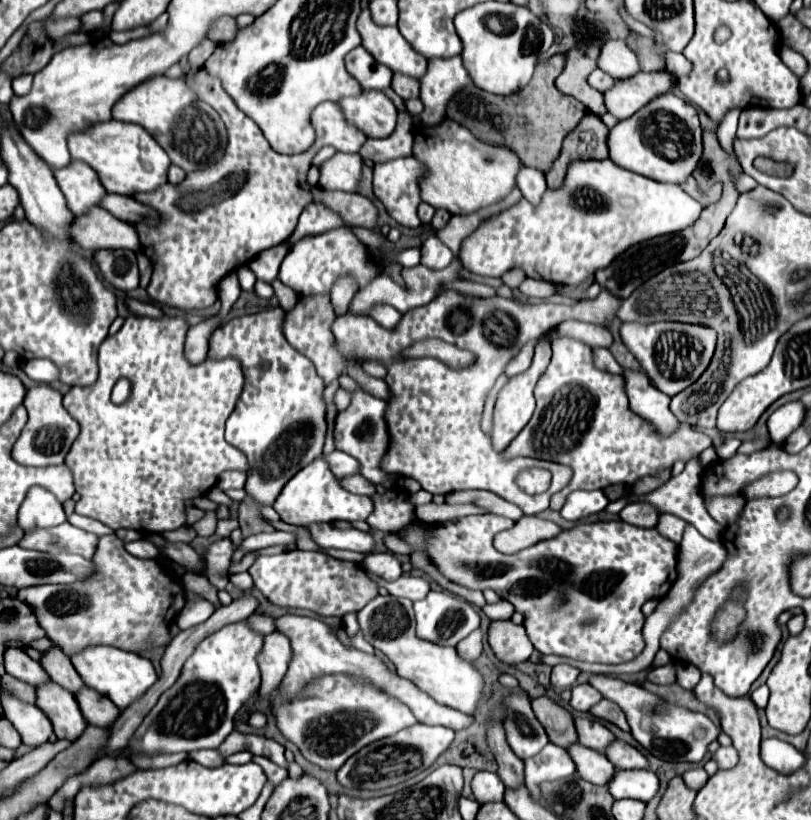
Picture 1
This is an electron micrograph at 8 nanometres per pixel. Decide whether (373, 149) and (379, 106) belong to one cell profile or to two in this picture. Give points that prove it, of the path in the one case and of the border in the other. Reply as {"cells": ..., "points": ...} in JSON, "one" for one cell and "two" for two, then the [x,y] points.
{"cells":"two","points":[[368,138],[385,139],[391,136],[391,134],[394,134],[394,131],[397,127],[399,114]]}

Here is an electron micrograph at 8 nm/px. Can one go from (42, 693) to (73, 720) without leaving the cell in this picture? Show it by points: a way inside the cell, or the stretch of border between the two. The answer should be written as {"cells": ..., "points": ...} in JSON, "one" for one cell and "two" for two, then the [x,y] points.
{"cells":"one","points":[[59,706]]}

